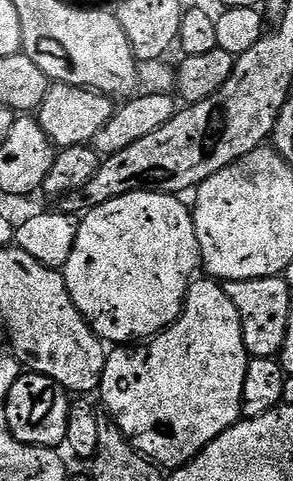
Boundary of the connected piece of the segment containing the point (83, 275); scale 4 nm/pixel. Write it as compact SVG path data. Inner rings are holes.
M126 193L82 214L73 255L61 271L69 295L100 341L115 347L139 343L169 328L183 311L187 289L200 264L192 210L170 193Z

